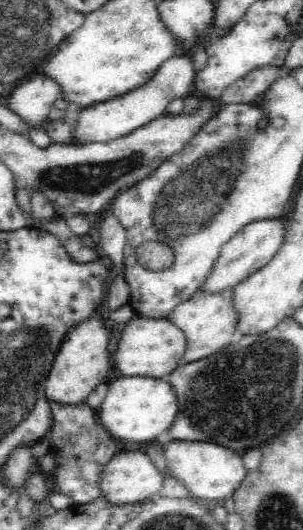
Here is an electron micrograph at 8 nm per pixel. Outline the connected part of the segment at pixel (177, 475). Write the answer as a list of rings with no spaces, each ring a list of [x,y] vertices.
[[[172,440],[161,445],[165,454],[167,468],[176,481],[188,489],[192,497],[206,499],[221,504],[222,500],[232,497],[242,480],[247,476],[242,453],[234,449],[210,444],[210,441]]]

